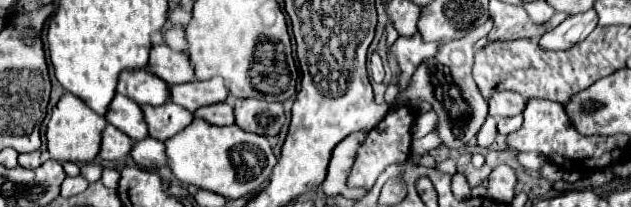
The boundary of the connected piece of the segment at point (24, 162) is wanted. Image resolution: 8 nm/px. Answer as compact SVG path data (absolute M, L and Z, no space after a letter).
M36 150L36 152L28 152L28 154L20 154L18 156L18 164L24 166L24 168L36 168L36 166L40 166L42 164L40 162L40 152Z

